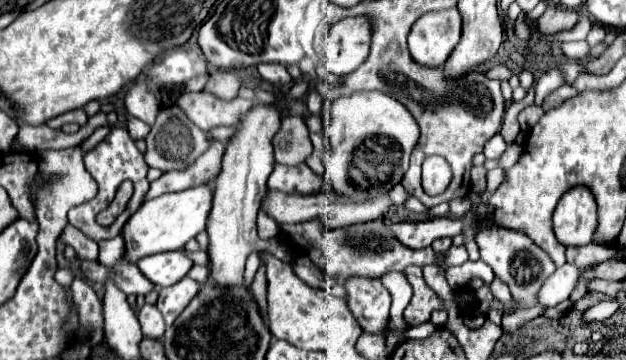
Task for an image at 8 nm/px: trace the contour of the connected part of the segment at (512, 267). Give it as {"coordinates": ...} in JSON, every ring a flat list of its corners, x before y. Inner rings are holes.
{"coordinates":[[467,196,457,198,457,200,449,202,449,214,455,218,465,218,467,214,473,214,471,224,473,224,475,242,477,242,479,252,481,252,481,260,493,268,497,278,507,282,507,286,511,288,513,300,521,308,531,308,537,300,539,288,555,272,555,264,551,262,551,258,537,244,533,244,533,240,529,240,529,236,525,236,521,230,501,228,501,226,493,224,491,220,493,220,495,210,487,202,473,202]]}

